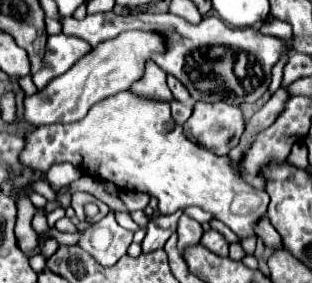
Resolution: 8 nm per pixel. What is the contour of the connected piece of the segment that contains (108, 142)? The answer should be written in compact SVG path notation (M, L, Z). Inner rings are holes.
M127 90L113 98L107 98L101 104L95 104L79 122L33 128L25 134L25 142L27 144L21 152L21 164L29 166L33 172L45 174L53 164L71 162L81 174L89 174L95 180L111 182L119 190L143 192L151 198L157 198L161 214L173 214L187 206L199 206L215 214L215 218L227 224L239 238L253 236L253 222L267 214L267 192L251 188L243 176L235 174L227 156L215 156L213 152L199 148L195 142L187 140L183 128L175 124L171 116L169 102L163 100L151 100Z

